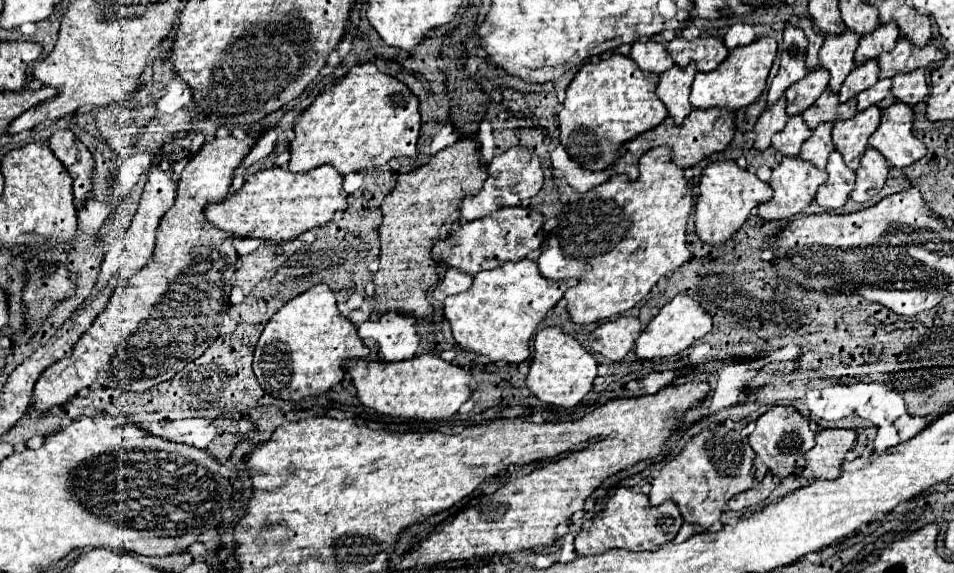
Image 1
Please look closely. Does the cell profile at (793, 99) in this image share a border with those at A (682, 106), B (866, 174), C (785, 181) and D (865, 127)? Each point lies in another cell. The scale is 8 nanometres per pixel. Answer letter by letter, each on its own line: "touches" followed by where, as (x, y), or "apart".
A: apart
B: apart
C: apart
D: apart

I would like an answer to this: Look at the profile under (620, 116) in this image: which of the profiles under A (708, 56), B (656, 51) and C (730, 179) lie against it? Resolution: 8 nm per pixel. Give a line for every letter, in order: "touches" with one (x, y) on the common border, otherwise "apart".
A: apart
B: touches (640, 67)
C: apart

